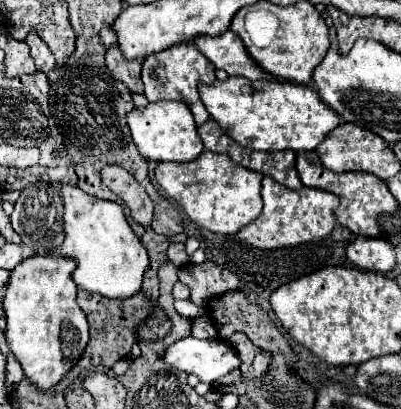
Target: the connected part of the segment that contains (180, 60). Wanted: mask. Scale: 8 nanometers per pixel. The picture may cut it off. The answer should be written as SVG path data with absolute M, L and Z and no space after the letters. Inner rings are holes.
M173 45L171 49L151 53L143 61L143 71L141 79L145 85L145 95L149 101L161 101L161 99L171 99L171 101L181 101L189 105L191 113L195 115L195 123L201 125L209 119L209 113L199 97L199 83L213 83L215 77L215 67L213 63L201 55L193 45Z

